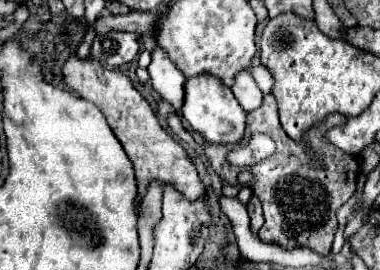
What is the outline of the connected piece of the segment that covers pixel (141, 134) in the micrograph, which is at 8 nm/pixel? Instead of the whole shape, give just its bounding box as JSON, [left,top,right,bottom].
[62,54,204,204]

